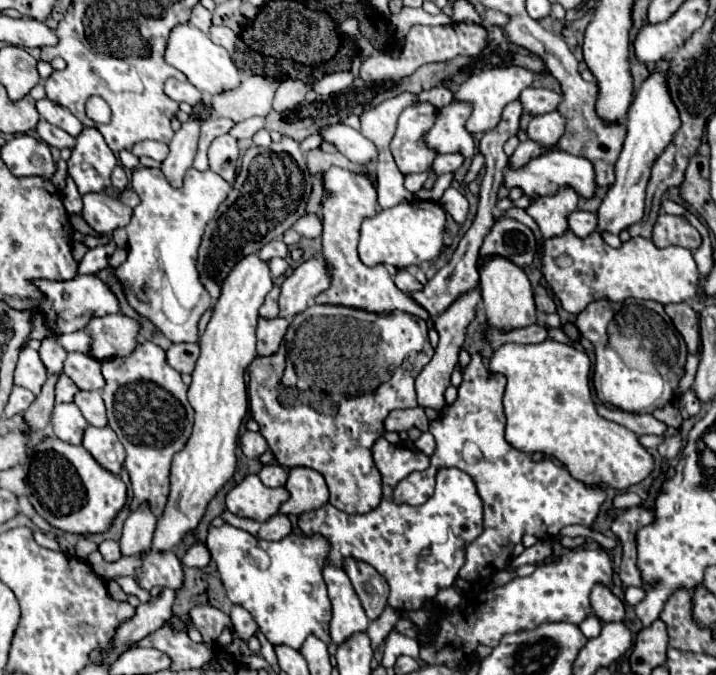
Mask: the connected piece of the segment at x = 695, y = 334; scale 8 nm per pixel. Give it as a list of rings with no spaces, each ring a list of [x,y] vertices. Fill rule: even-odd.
[[[677,303],[677,305],[665,305],[667,315],[675,323],[677,331],[683,335],[687,349],[691,353],[697,353],[699,347],[699,315],[691,309],[689,303]]]

